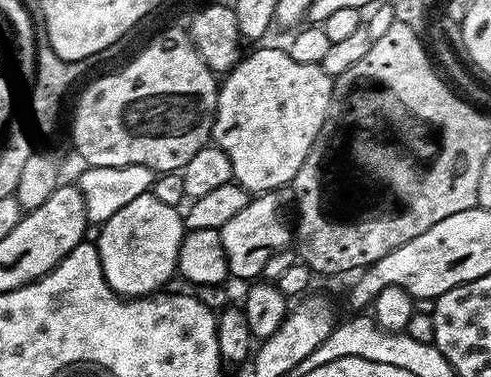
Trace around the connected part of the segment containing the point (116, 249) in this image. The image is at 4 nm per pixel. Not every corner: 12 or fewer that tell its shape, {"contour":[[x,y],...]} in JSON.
{"contour":[[146,194],[99,228],[110,289],[155,295],[177,274],[184,216]]}

